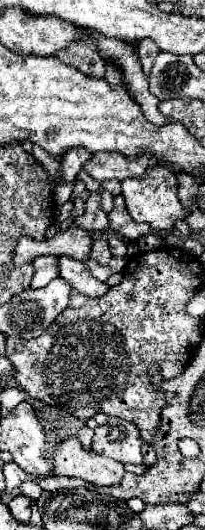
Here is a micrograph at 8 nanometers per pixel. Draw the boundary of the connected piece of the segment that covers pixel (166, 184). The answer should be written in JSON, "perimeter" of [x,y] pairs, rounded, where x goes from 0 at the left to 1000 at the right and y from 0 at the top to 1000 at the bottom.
{"perimeter":[[[737,306],[737,313],[707,321],[698,336],[629,336],[590,343],[590,370],[610,374],[620,400],[659,419],[717,419],[756,434],[844,434],[854,415],[902,411],[922,400],[873,385],[863,374],[863,328],[834,313]]]}

